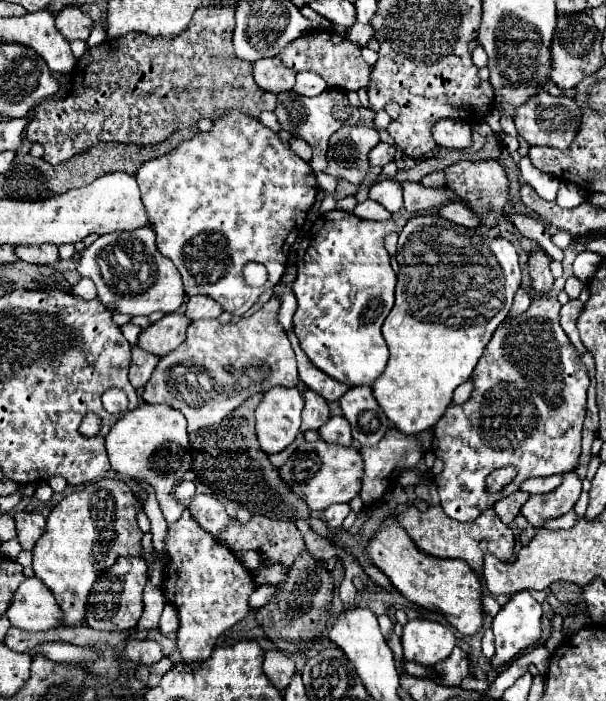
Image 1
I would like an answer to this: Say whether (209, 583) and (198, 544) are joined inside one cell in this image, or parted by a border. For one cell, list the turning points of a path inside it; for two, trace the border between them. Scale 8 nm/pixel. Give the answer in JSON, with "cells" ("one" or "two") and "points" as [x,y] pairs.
{"cells":"one","points":[[217,584]]}

